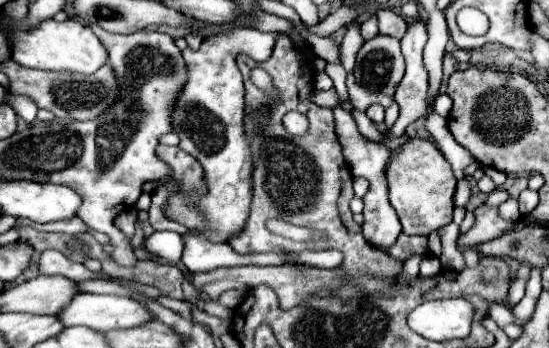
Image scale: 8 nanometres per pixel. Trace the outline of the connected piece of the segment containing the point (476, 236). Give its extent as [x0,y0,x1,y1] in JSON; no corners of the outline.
[458,204,526,246]

